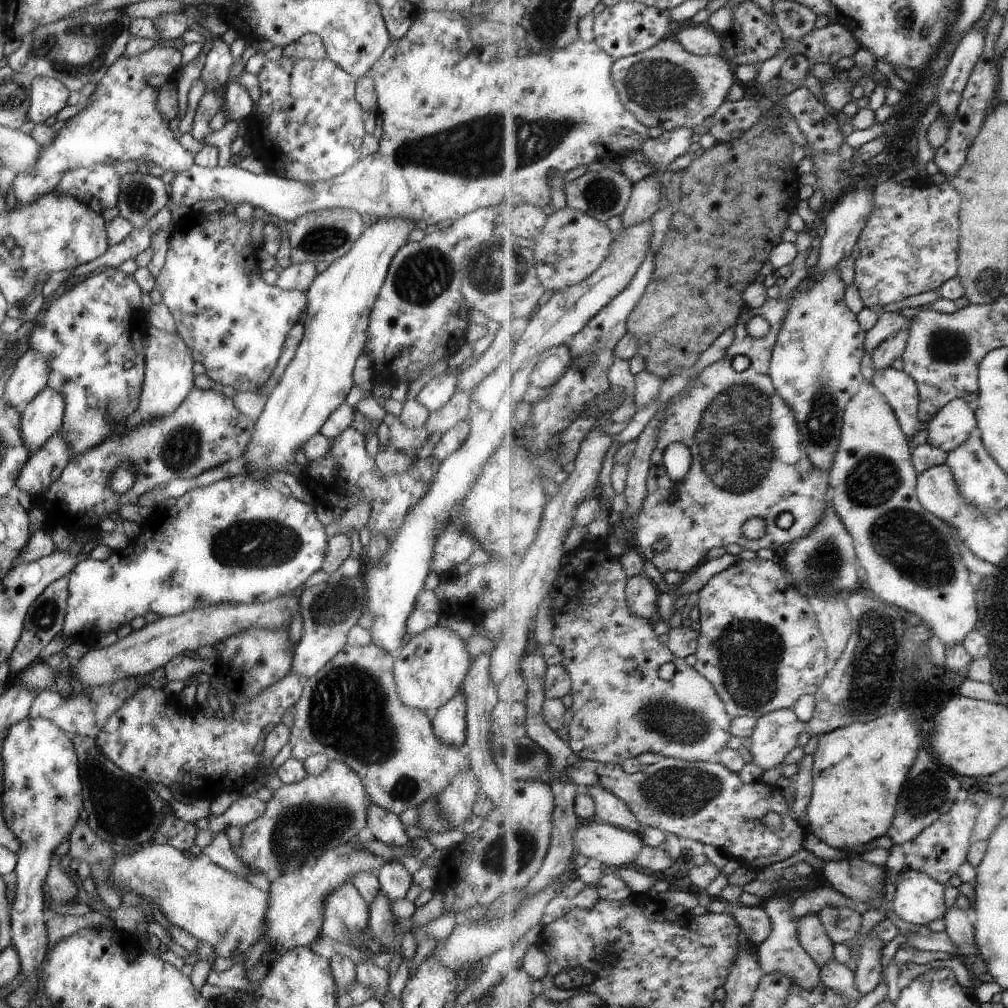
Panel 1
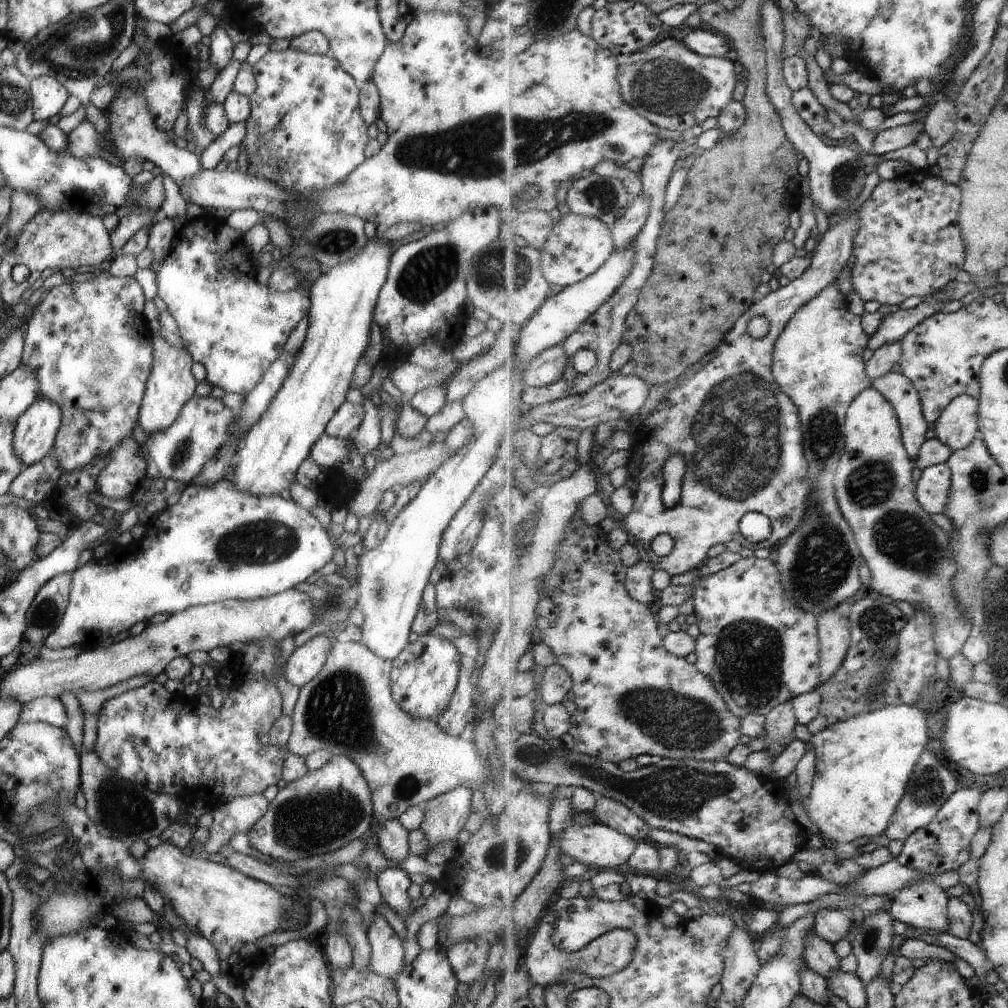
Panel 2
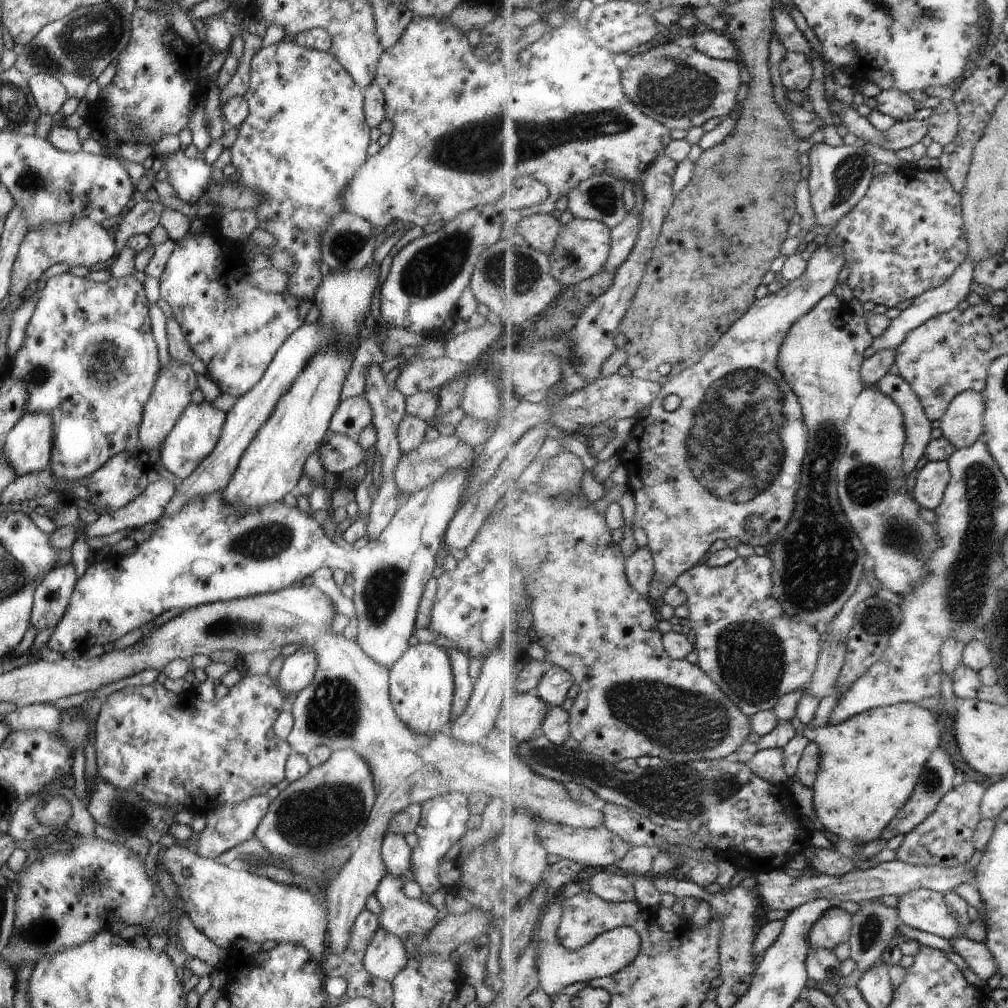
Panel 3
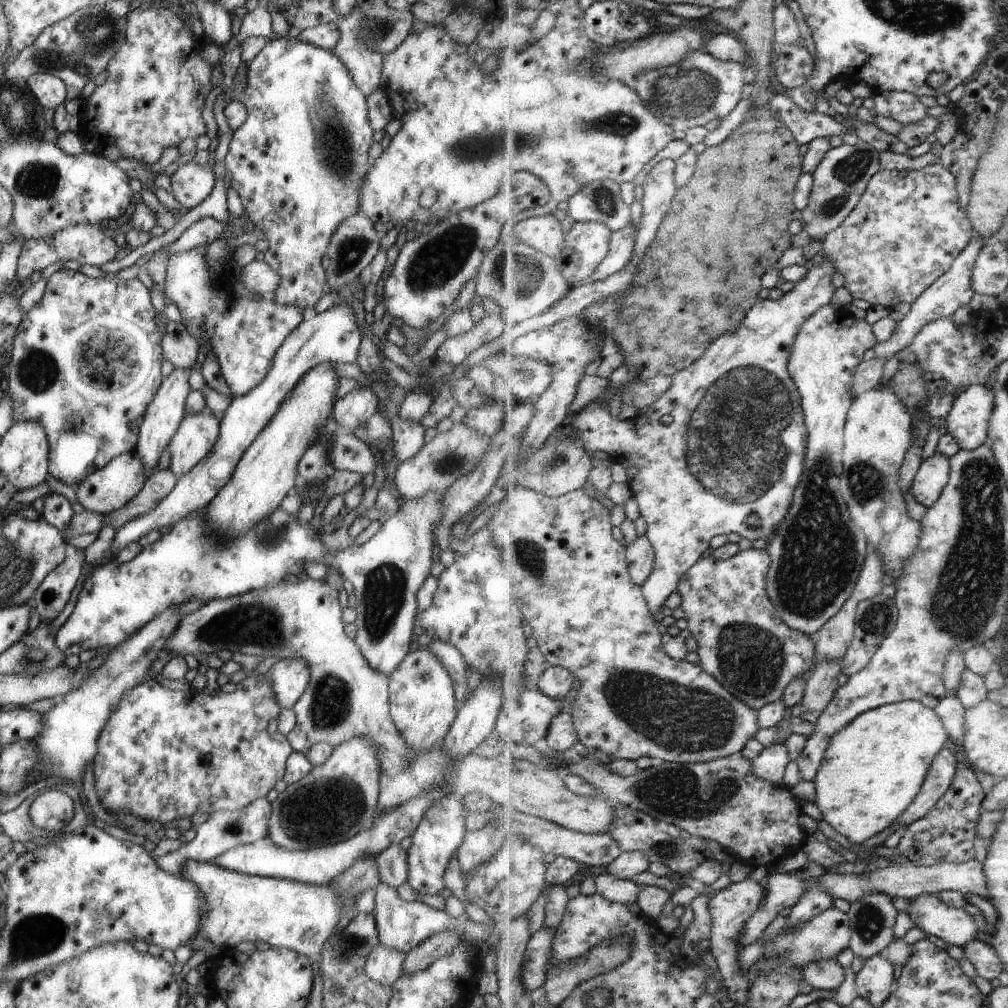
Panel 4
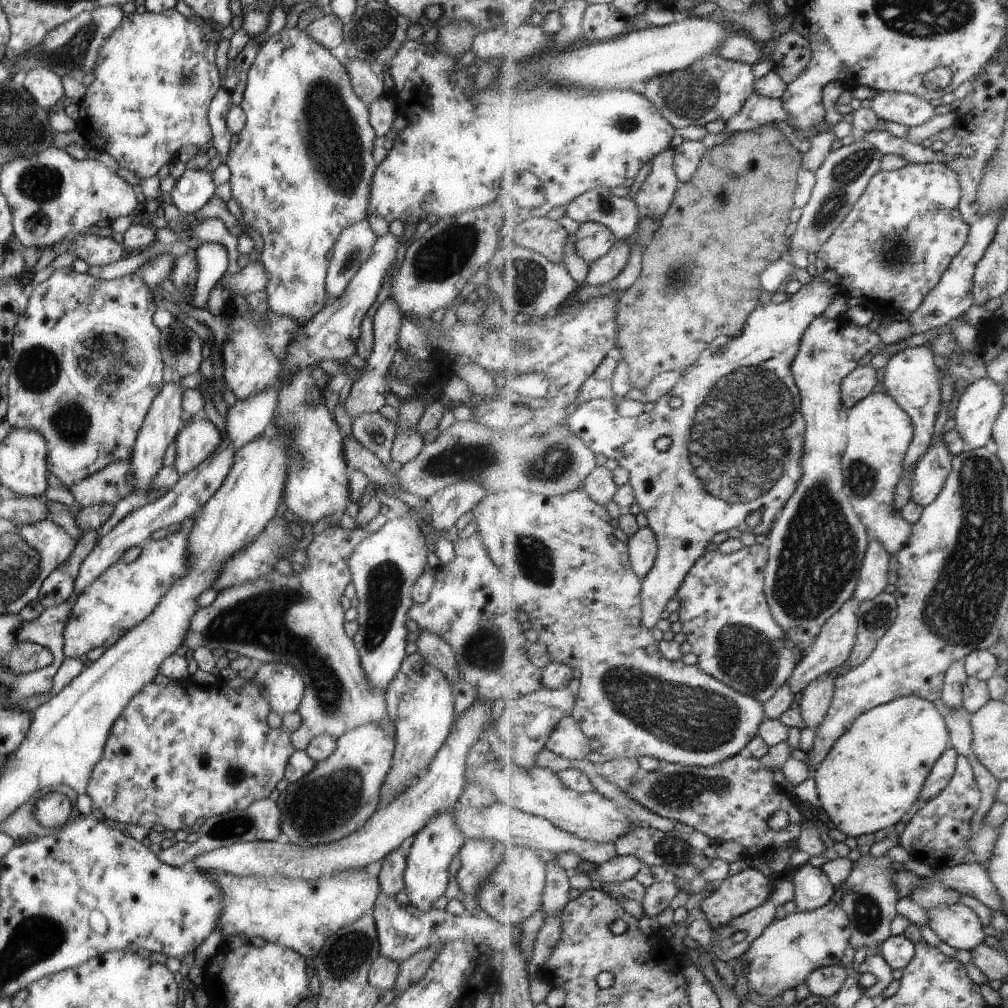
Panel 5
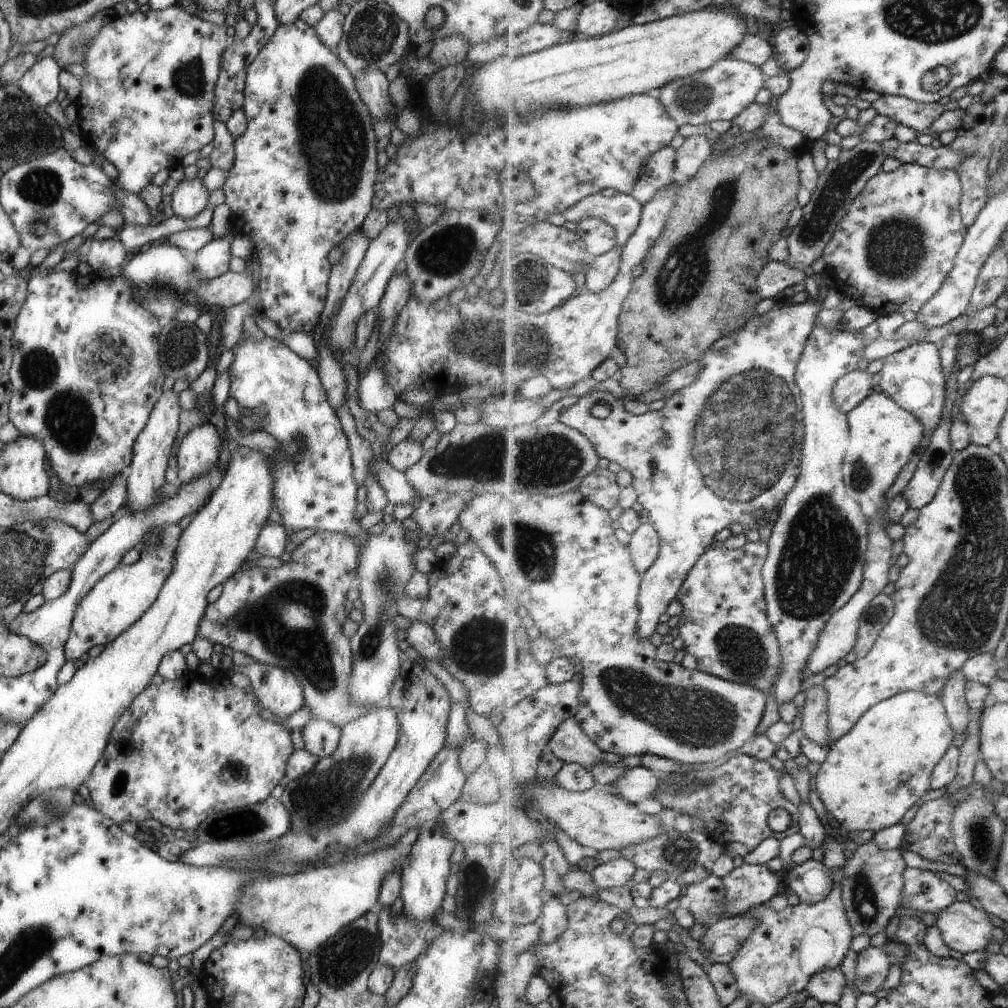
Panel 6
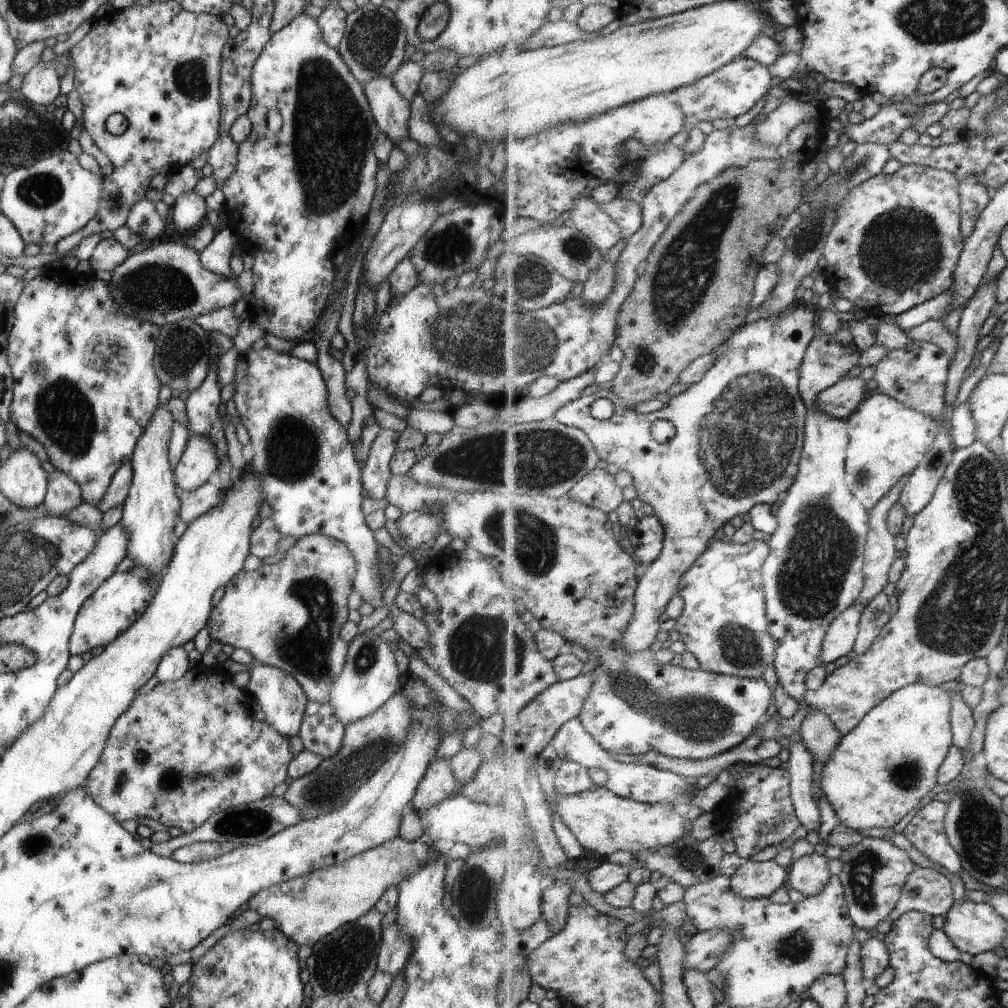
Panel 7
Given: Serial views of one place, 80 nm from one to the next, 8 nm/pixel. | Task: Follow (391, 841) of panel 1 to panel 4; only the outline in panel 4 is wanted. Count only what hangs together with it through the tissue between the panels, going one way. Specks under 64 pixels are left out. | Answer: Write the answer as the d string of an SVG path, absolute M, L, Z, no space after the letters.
M389 844L383 848L375 858L379 874L379 883L387 884L391 888L399 888L407 879L406 851L400 844Z

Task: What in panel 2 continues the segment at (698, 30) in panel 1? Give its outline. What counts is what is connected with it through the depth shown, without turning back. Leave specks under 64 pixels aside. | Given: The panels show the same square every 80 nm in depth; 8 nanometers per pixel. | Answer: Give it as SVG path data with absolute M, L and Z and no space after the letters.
M692 30L684 38L684 44L705 57L734 57L734 51L727 44L727 37L712 30Z

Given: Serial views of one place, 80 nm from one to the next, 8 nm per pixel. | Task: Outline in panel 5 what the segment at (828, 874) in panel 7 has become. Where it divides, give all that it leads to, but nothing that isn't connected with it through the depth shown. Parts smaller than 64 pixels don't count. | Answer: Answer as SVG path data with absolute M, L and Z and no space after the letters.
M806 863L797 867L791 876L798 910L817 910L831 903L835 888L822 867Z

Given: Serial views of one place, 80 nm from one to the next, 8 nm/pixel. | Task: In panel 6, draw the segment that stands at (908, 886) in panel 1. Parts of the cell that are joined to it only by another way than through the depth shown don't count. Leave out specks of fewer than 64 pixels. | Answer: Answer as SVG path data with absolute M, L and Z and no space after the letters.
M955 901L949 908L935 915L936 927L952 949L963 954L985 952L993 938L994 928L985 913L983 908L975 908L969 901Z

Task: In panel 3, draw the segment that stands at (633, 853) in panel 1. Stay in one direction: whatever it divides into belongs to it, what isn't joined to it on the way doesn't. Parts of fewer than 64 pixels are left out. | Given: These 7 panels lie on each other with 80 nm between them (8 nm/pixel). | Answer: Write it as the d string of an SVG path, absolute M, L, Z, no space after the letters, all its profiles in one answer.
M541 820L538 834L549 854L570 859L575 863L580 863L584 868L615 870L619 860L623 860L627 856L627 852L631 851L631 846L621 836L611 832L606 825L601 826L601 828L581 830L568 825Z

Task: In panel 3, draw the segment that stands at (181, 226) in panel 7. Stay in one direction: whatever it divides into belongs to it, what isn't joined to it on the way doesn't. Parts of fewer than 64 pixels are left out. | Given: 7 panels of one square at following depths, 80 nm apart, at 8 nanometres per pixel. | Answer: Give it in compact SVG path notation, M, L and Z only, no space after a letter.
M183 151L173 152L165 157L162 169L167 172L167 180L177 200L181 200L182 204L196 204L211 180L213 169L199 158L187 158Z

